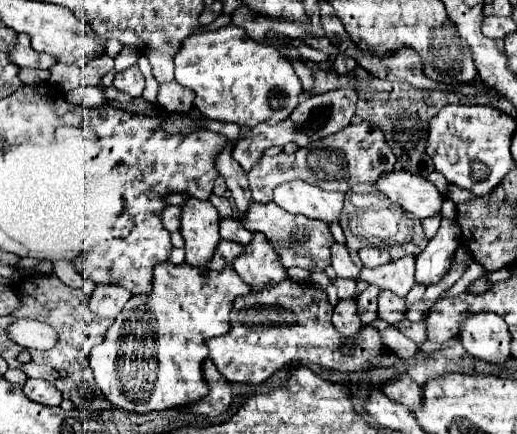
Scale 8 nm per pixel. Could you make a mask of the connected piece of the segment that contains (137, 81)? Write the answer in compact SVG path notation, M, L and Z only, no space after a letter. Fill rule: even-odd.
M135 65L135 67L129 67L129 69L125 69L125 71L121 71L121 73L115 75L113 87L115 87L117 91L129 93L131 97L141 97L143 87L145 87L145 79L143 79L139 67Z

